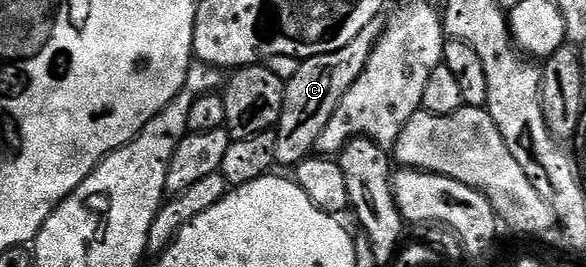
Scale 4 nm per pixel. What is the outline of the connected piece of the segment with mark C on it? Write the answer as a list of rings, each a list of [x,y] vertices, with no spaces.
[[[384,17],[371,20],[355,40],[350,40],[339,52],[327,52],[314,58],[307,58],[301,62],[299,72],[291,76],[285,82],[285,99],[283,100],[283,112],[281,121],[275,129],[275,160],[277,166],[292,168],[297,166],[303,159],[310,157],[316,151],[319,132],[327,128],[327,120],[339,108],[339,100],[359,80],[359,76],[367,68],[367,60],[371,52],[380,42],[387,25]]]

